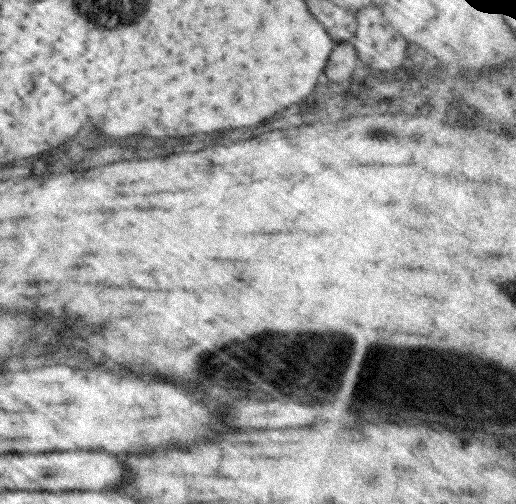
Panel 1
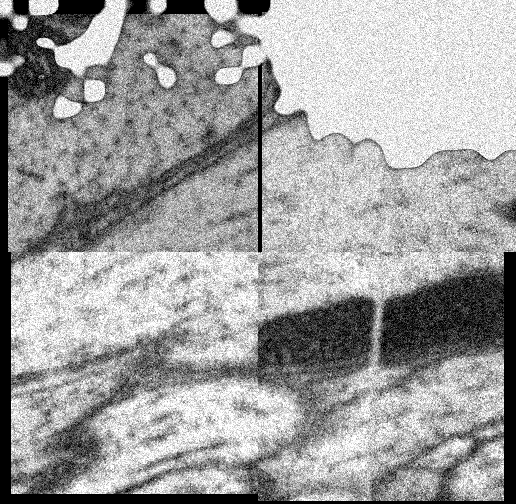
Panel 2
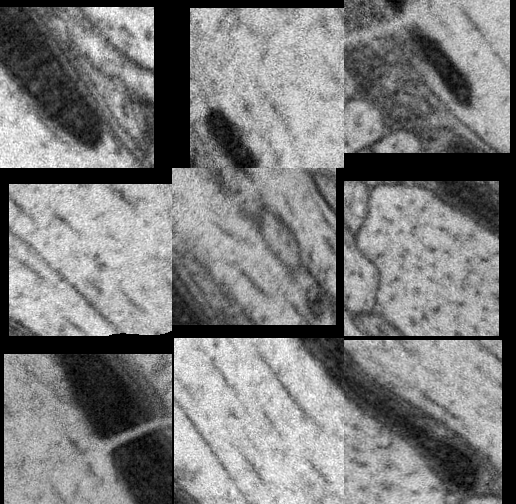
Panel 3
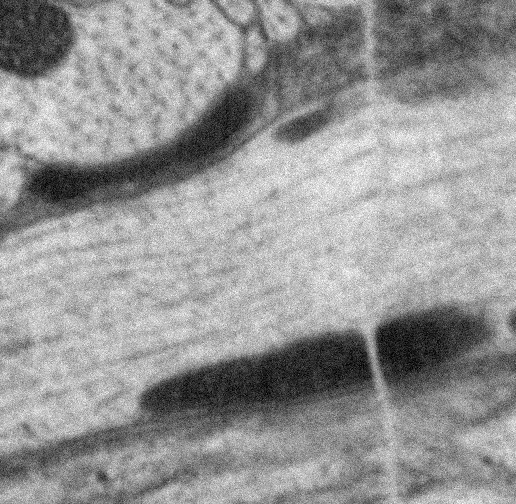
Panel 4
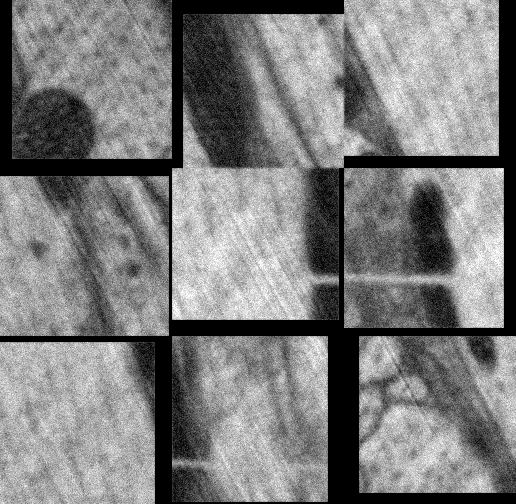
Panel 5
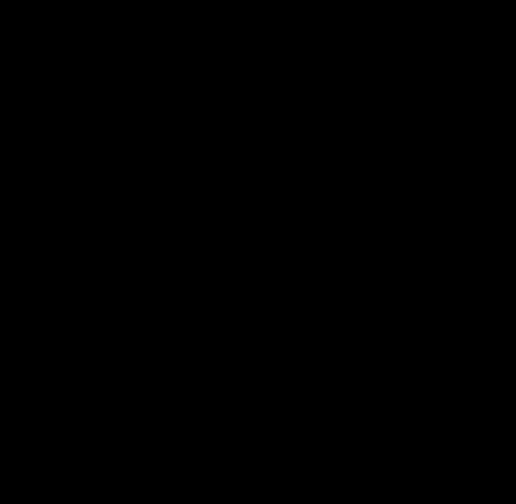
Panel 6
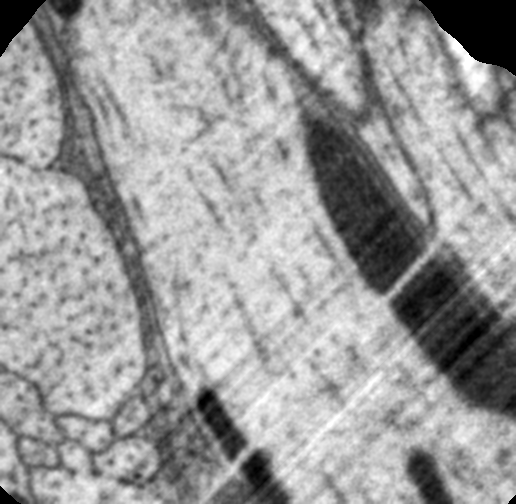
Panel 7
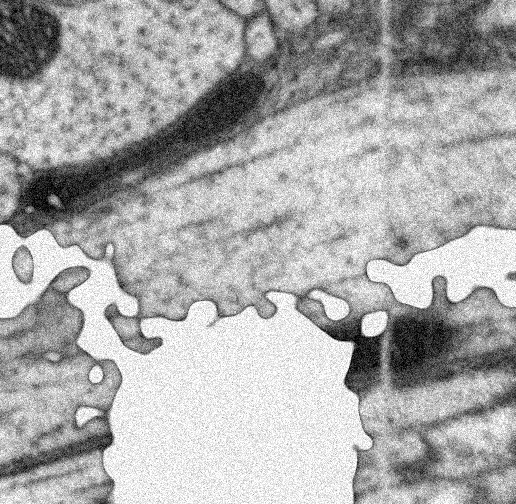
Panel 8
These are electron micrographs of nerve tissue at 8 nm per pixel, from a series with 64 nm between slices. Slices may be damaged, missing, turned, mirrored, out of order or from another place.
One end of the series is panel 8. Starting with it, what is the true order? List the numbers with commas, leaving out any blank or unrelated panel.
8, 4, 3, 5, 7, 1, 2

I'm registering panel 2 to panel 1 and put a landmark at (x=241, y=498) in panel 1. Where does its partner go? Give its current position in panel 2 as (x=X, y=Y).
(x=310, y=489)

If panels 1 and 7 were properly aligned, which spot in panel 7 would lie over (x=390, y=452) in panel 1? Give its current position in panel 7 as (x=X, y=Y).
(x=496, y=269)

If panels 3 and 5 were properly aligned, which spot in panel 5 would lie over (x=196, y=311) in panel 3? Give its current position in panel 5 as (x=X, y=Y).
(x=236, y=55)

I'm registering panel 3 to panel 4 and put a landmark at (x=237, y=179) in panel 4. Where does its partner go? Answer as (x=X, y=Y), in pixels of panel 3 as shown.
(x=178, y=449)

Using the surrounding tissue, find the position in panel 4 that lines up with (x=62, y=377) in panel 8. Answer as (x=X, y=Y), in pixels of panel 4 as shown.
(x=59, y=373)

